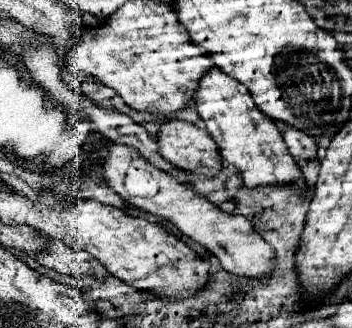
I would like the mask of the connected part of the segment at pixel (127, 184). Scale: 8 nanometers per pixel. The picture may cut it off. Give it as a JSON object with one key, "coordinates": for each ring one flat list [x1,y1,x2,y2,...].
{"coordinates":[[105,140,103,144,107,146,107,162,101,162,103,180,127,204,147,210,165,220,171,220,185,236,189,236,191,240,207,248,211,254,215,254,227,272,251,278,269,276,275,262,275,250,253,230,251,222,245,216,227,214,219,210,213,202,195,192,191,186,181,184,171,174,155,168,137,152,137,148,129,144,117,144,111,140]]}

